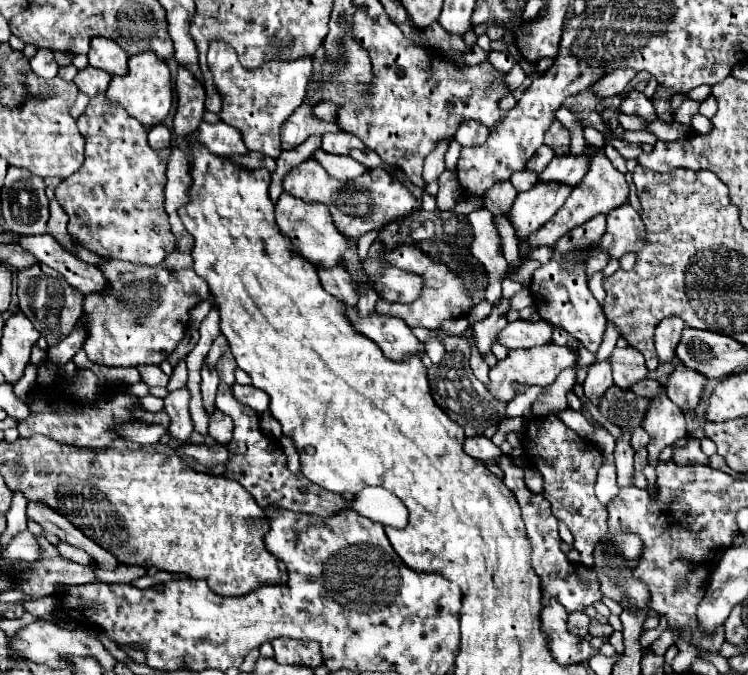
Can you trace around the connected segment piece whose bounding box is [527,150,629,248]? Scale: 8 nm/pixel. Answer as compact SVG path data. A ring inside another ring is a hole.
M593 150L593 154L589 154L589 170L583 176L583 180L573 188L571 196L561 206L561 210L545 226L541 226L541 230L537 230L537 234L533 234L533 238L529 238L527 244L533 248L535 246L553 246L553 242L557 242L557 238L561 238L561 234L565 234L573 226L579 226L579 224L591 220L595 214L607 214L609 210L623 206L627 202L629 202L629 184L625 180L625 174L621 174L609 162L609 158L603 154L603 150Z

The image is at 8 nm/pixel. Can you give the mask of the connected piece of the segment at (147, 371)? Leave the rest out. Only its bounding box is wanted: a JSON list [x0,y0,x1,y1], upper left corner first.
[137,366,169,386]

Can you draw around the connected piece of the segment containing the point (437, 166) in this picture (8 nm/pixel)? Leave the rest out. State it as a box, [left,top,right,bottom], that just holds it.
[423,142,449,184]

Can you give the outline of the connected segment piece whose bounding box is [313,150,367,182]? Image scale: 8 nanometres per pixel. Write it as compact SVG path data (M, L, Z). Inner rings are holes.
M317 150L317 154L313 154L313 158L317 158L317 162L321 162L321 166L333 178L337 178L341 182L349 182L367 170L363 164L359 164L357 160L353 160L349 156L333 156L333 154L327 154L323 150Z

